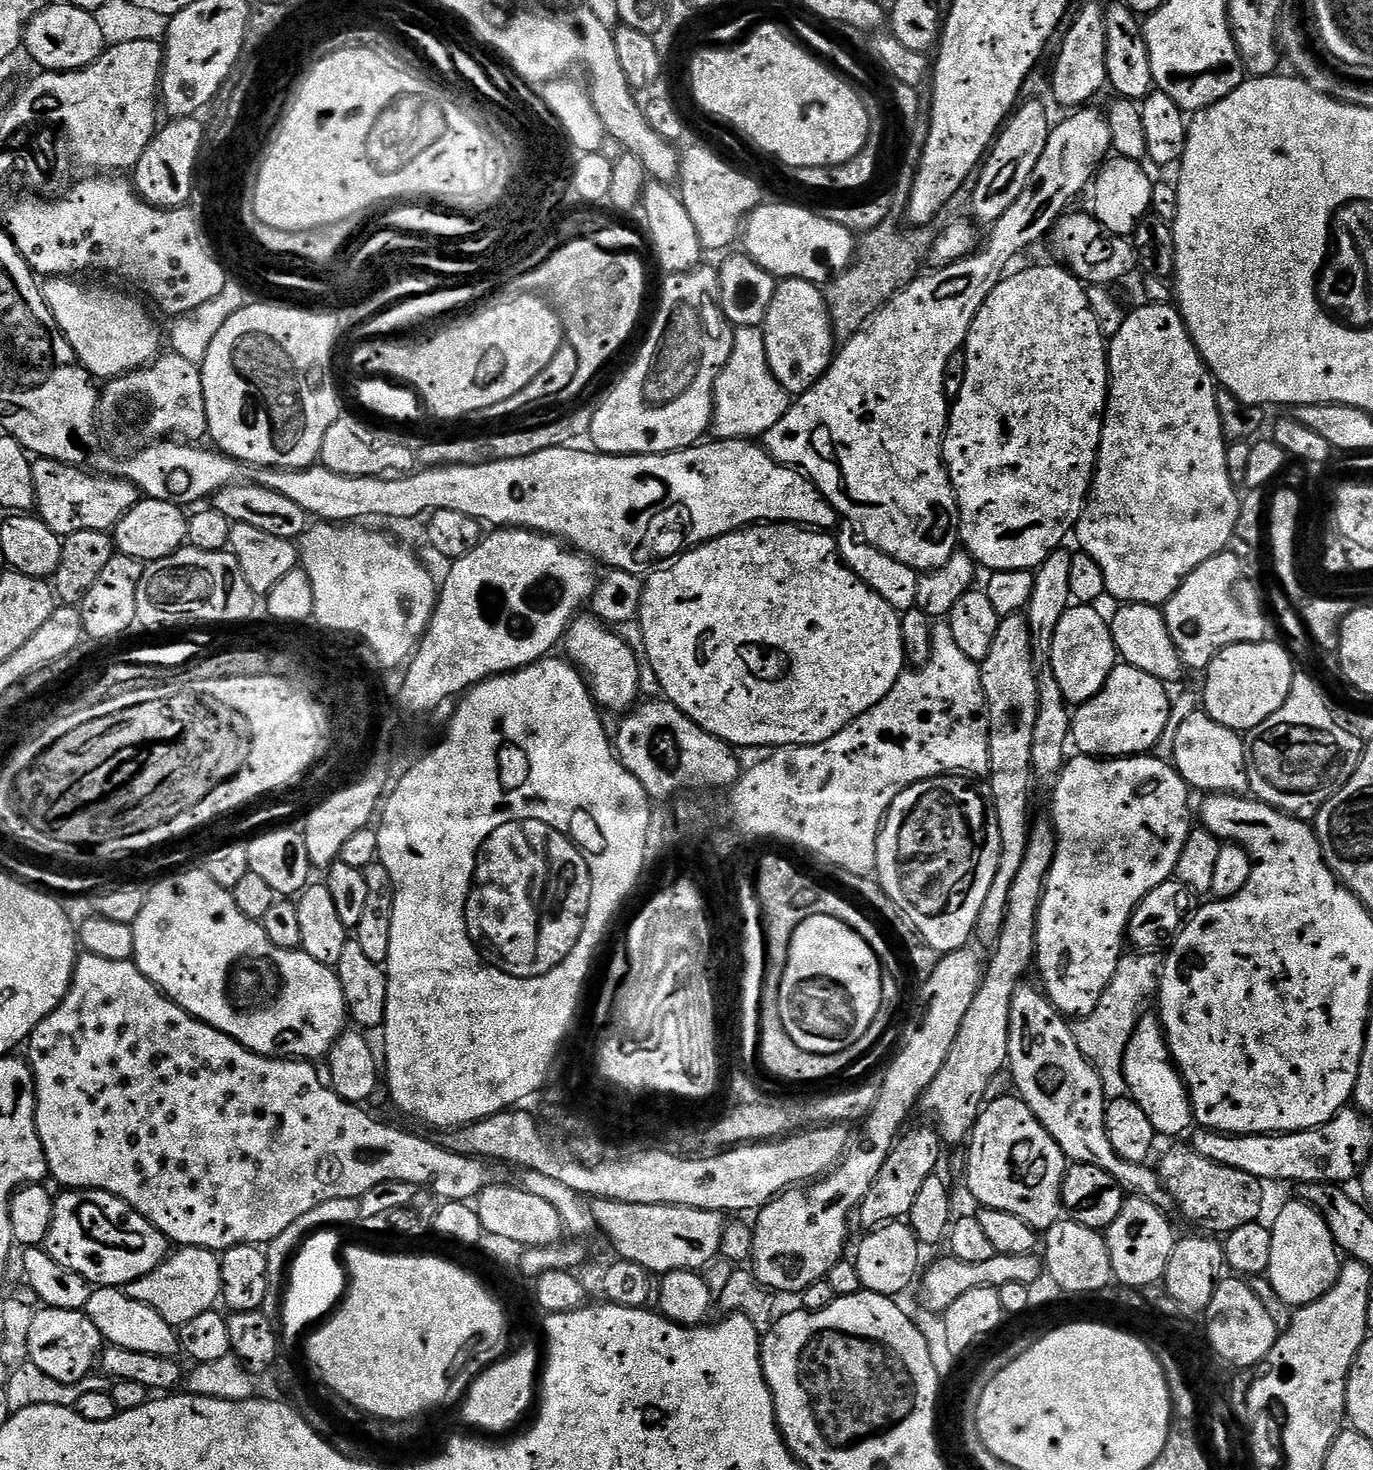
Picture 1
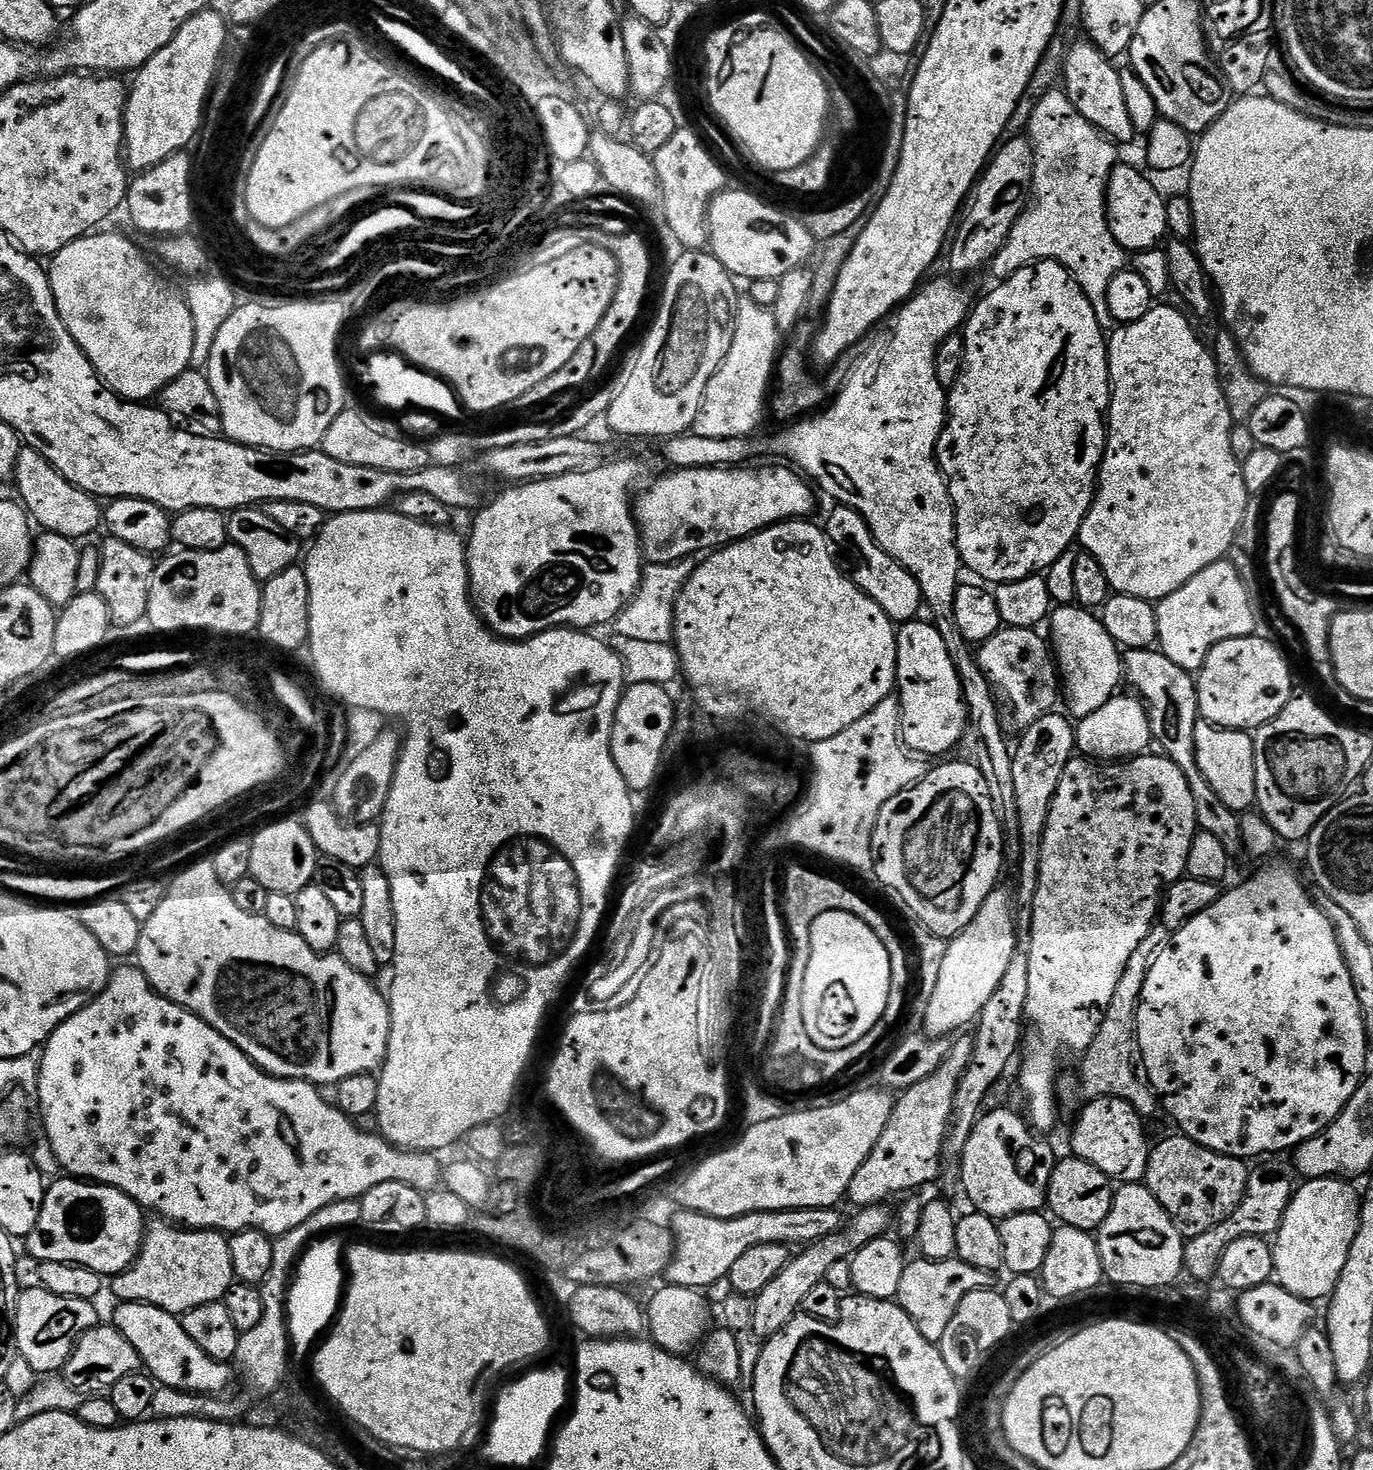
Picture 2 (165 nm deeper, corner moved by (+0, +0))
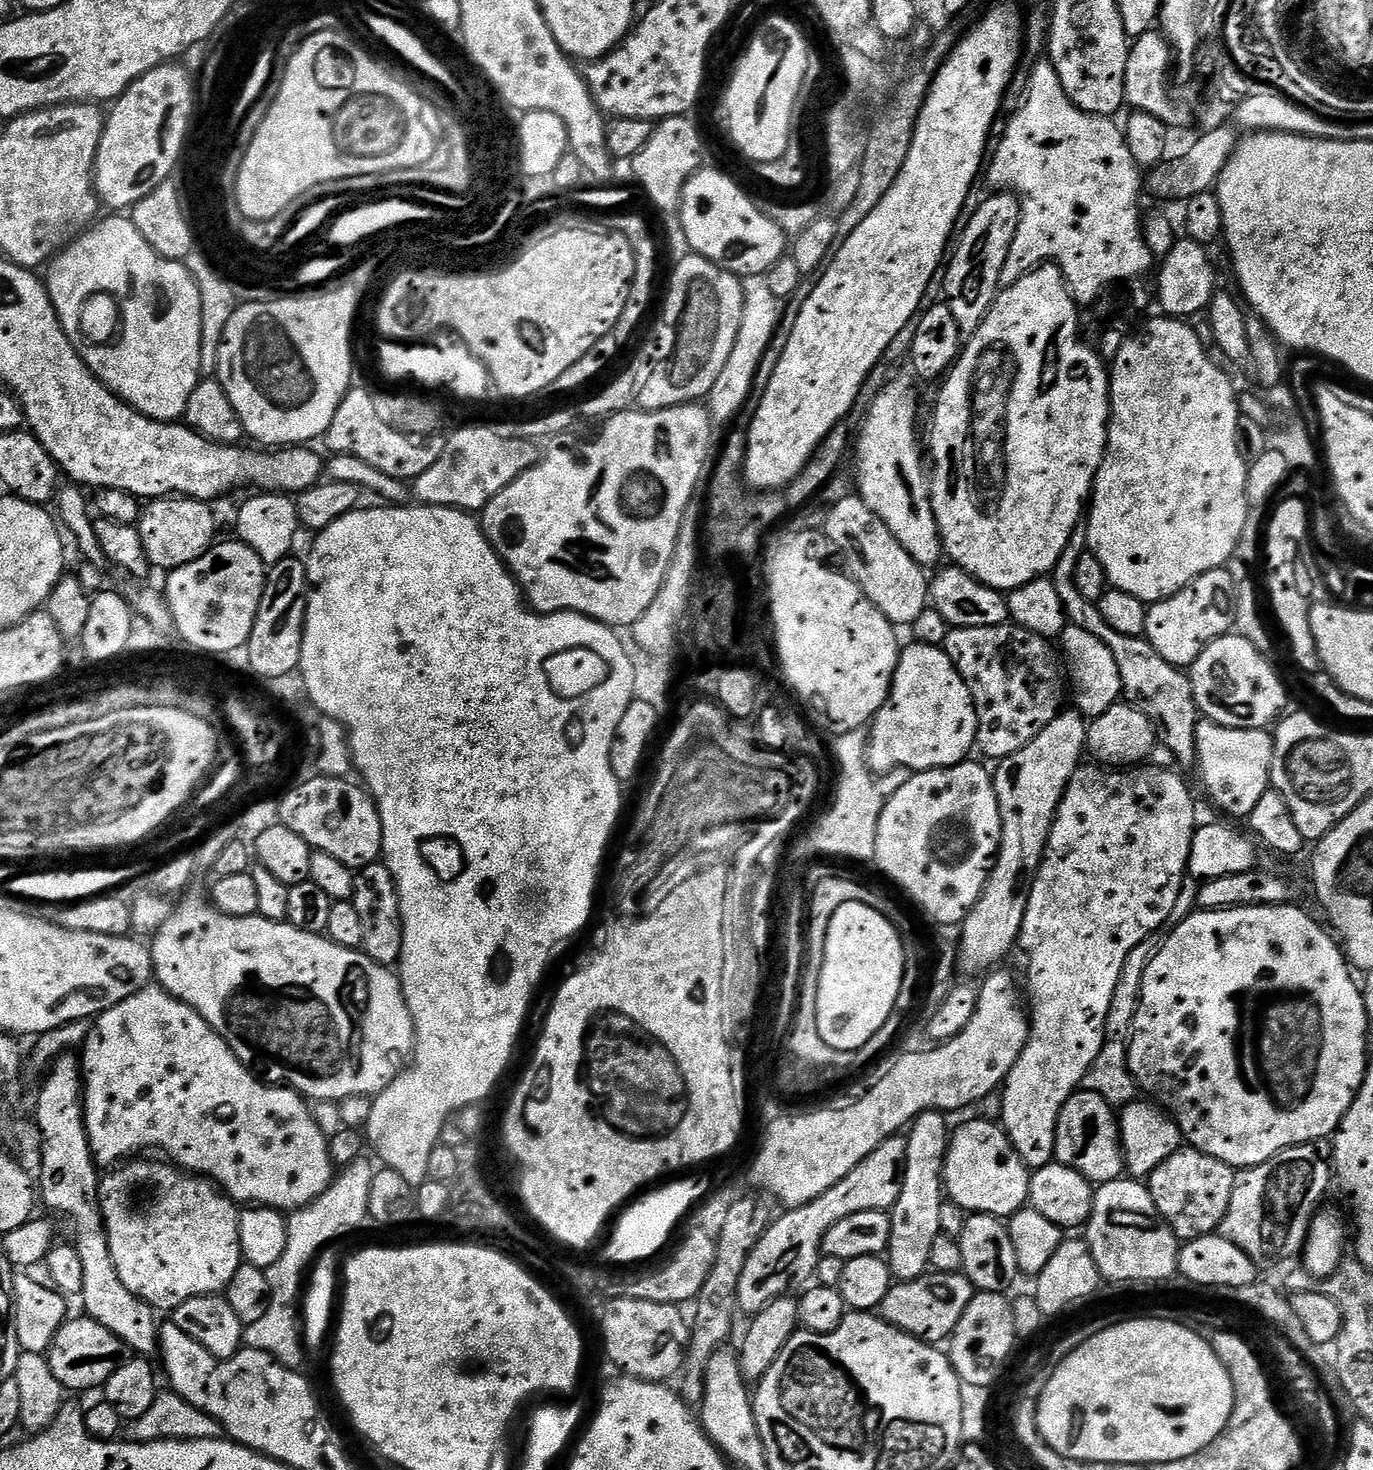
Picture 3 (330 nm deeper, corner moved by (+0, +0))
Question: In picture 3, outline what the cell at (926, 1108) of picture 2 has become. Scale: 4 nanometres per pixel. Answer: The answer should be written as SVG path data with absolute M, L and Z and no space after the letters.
M897 1134L883 1140L879 1146L873 1150L866 1158L862 1158L862 1162L858 1162L858 1166L854 1166L854 1170L850 1170L850 1174L846 1174L846 1178L842 1178L842 1182L838 1182L834 1186L830 1186L830 1190L826 1190L826 1194L822 1194L818 1198L814 1198L814 1202L810 1202L801 1208L787 1209L784 1216L777 1215L773 1219L772 1225L762 1234L762 1238L758 1242L758 1246L754 1246L754 1250L750 1254L750 1258L746 1258L746 1266L742 1266L742 1278L738 1278L738 1294L736 1302L741 1313L755 1314L761 1312L766 1305L774 1302L779 1296L787 1296L799 1284L807 1285L809 1281L815 1277L816 1264L822 1255L820 1243L826 1234L826 1230L830 1230L830 1226L834 1226L834 1222L842 1222L842 1218L850 1218L850 1214L858 1214L859 1212L888 1212L894 1206L894 1202L898 1202L898 1194L902 1190L902 1178L904 1177L904 1167L906 1166L906 1139L903 1135Z

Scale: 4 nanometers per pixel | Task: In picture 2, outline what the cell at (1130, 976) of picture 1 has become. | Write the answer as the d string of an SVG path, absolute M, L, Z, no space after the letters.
M1163 926L1153 927L1150 934L1142 942L1138 942L1138 950L1130 954L1130 962L1126 962L1126 970L1122 970L1122 978L1118 978L1118 986L1114 990L1114 998L1110 998L1110 1006L1104 1011L1102 1026L1098 1026L1098 1034L1094 1034L1094 1042L1084 1053L1080 1064L1080 1088L1088 1100L1097 1100L1103 1096L1122 1098L1122 1102L1130 1102L1139 1116L1151 1118L1158 1112L1158 1097L1148 1083L1148 1077L1142 1071L1136 1046L1136 1011L1142 994L1142 986L1146 982L1146 974L1159 954L1160 949L1168 943L1169 929Z

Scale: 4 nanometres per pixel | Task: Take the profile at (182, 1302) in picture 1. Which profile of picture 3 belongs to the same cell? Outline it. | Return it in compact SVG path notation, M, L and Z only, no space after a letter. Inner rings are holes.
M136 1158L131 1162L124 1162L119 1166L113 1167L100 1181L98 1203L100 1212L104 1215L104 1229L108 1232L110 1254L114 1258L114 1266L118 1270L118 1278L122 1278L122 1286L126 1286L126 1290L130 1290L130 1294L142 1298L142 1302L149 1304L152 1309L159 1310L161 1313L164 1311L165 1314L171 1314L176 1311L178 1306L182 1306L182 1302L186 1302L190 1298L214 1296L223 1293L227 1289L230 1278L234 1278L234 1273L238 1271L238 1266L242 1263L240 1239L238 1238L241 1209L238 1207L237 1201L230 1196L225 1196L223 1191L213 1184L211 1180L186 1172L183 1168L171 1162L165 1162L163 1159L161 1159L162 1161L144 1159L148 1158ZM144 1194L148 1195L148 1202L144 1208L141 1208L140 1205L136 1204L136 1199Z

